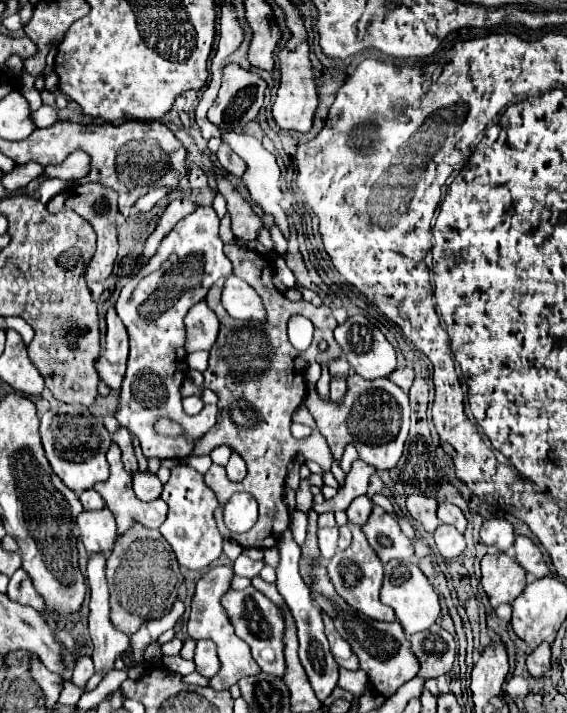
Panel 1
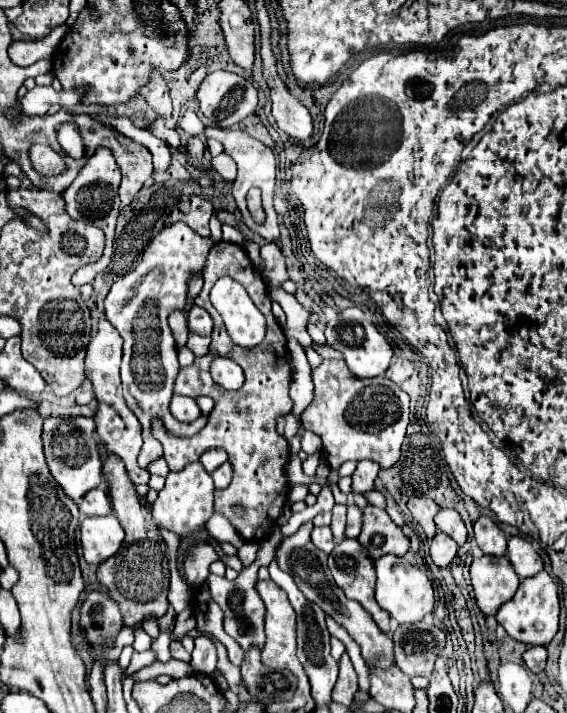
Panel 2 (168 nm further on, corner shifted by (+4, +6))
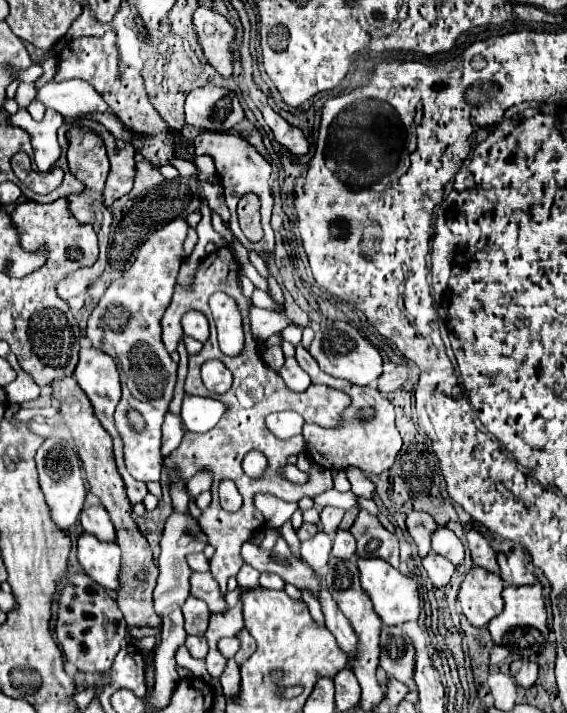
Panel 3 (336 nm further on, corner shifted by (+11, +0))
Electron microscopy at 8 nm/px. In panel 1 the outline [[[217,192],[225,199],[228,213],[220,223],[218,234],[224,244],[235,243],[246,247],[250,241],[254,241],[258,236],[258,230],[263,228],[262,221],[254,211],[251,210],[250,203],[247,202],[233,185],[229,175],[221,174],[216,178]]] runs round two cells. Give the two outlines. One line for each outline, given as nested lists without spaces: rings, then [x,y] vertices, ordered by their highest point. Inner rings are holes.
[[[221,174],[216,180],[216,191],[225,199],[233,235],[247,244],[254,241],[258,237],[258,230],[263,228],[261,219],[251,210],[250,203],[235,189],[229,175]]]
[[[227,213],[226,217],[221,221],[219,228],[220,229],[218,231],[218,234],[224,244],[235,243],[236,245],[242,247],[247,246],[247,243],[241,241],[240,239],[237,239],[237,237],[233,235],[233,232],[231,231],[231,219],[229,217],[229,213]]]

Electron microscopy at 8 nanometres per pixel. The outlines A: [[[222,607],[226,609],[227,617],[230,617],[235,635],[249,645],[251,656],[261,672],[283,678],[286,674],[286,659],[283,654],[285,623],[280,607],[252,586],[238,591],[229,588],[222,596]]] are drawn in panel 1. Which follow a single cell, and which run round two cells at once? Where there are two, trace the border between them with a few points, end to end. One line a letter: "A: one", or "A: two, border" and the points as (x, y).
A: one

